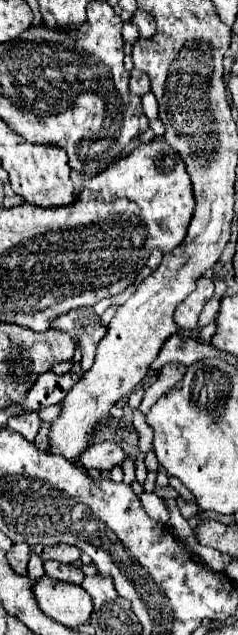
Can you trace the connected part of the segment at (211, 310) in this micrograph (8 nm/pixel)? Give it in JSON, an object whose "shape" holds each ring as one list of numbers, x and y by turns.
{"shape":[[213,296,207,304,205,304,205,308,203,308,203,312,201,312,201,316,199,316,199,324,197,324,197,332,203,328,203,326,207,326,209,322,213,322,215,320,215,316,217,316,217,310,219,310,219,296]]}

